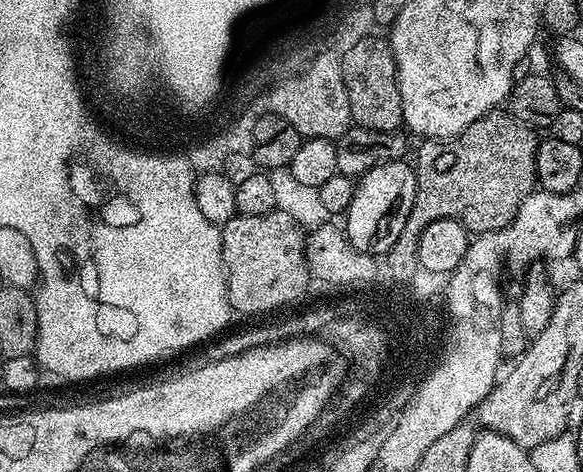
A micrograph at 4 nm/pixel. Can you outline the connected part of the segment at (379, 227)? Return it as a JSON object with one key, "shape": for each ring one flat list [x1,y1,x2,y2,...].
{"shape":[[405,160,384,162,356,179,355,196,343,215,343,229,354,250,361,254,388,255,395,240,399,240,417,191,417,171,407,163]]}

